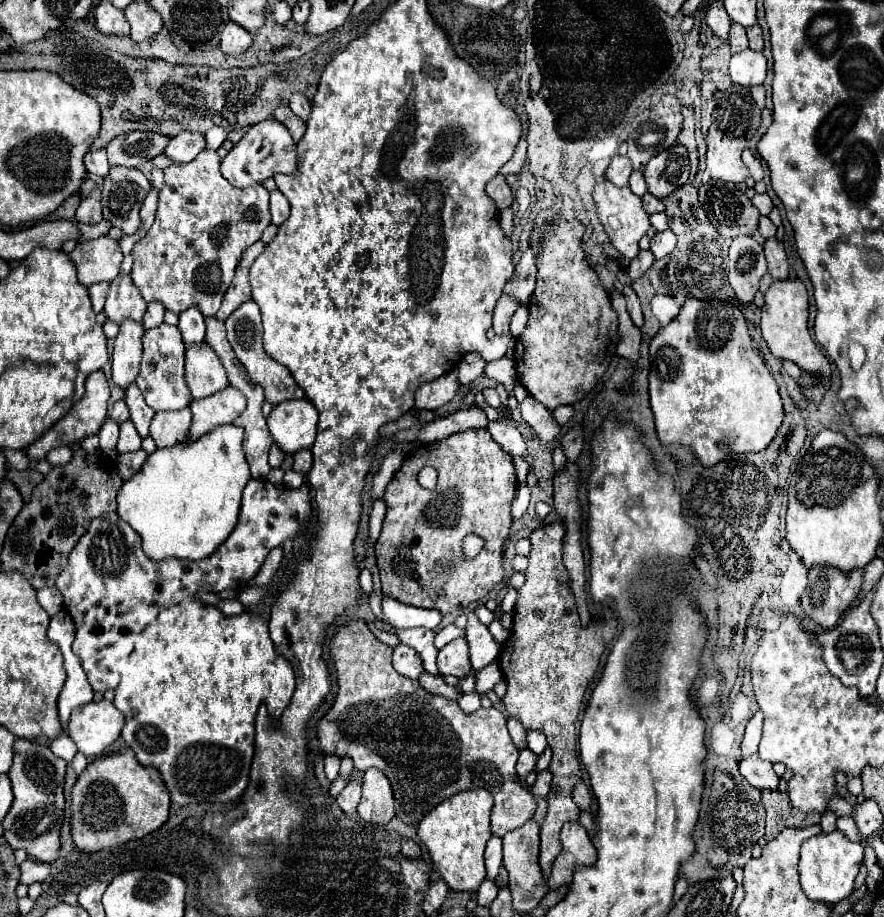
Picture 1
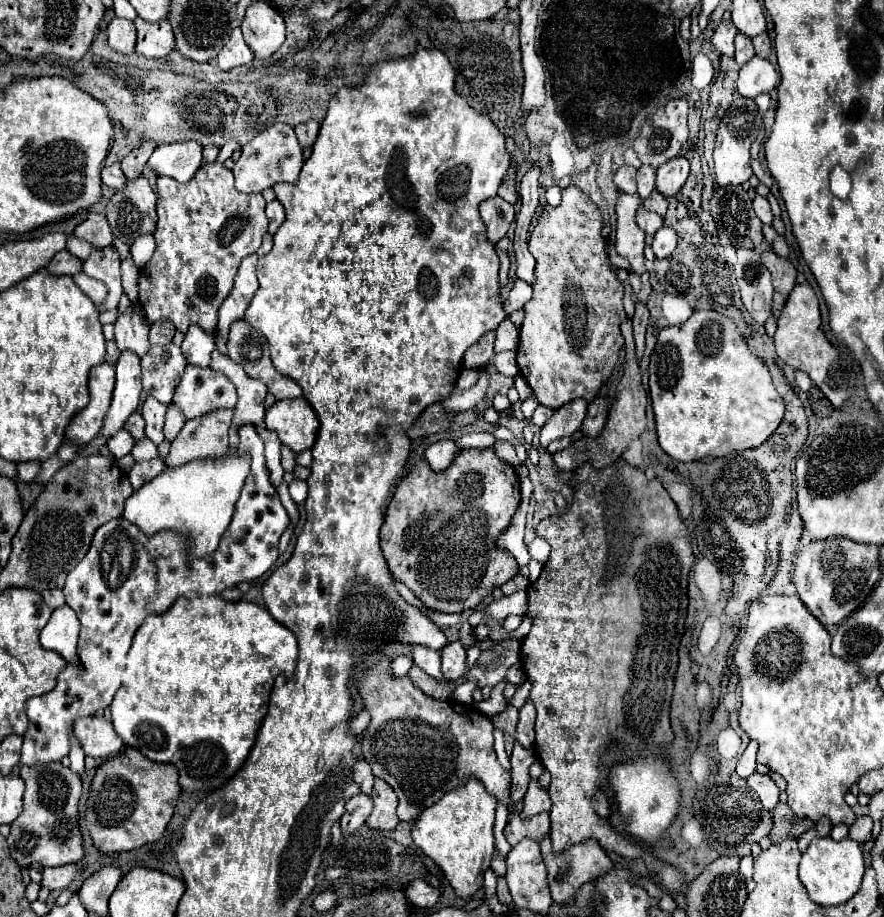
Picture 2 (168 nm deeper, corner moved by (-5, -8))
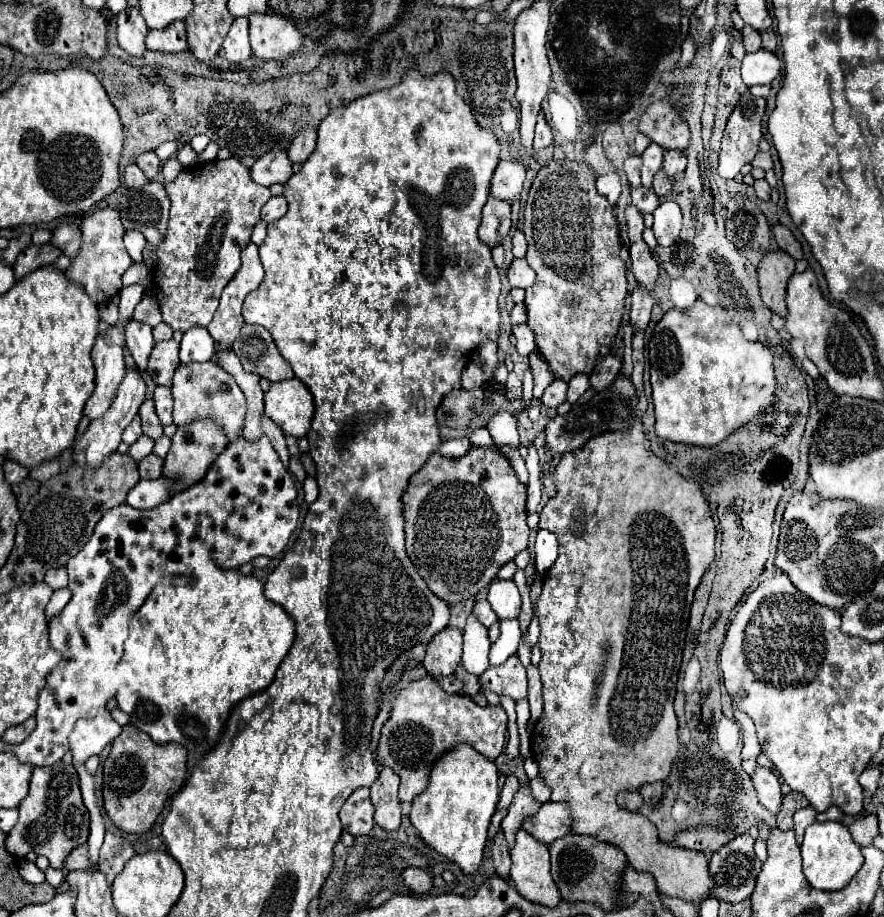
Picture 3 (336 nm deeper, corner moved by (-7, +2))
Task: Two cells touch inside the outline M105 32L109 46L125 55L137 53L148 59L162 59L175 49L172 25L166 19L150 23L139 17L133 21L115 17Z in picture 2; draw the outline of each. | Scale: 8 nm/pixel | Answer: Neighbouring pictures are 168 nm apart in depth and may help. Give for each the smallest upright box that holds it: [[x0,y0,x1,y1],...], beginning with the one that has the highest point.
[[105,17,137,55],[133,17,175,59]]

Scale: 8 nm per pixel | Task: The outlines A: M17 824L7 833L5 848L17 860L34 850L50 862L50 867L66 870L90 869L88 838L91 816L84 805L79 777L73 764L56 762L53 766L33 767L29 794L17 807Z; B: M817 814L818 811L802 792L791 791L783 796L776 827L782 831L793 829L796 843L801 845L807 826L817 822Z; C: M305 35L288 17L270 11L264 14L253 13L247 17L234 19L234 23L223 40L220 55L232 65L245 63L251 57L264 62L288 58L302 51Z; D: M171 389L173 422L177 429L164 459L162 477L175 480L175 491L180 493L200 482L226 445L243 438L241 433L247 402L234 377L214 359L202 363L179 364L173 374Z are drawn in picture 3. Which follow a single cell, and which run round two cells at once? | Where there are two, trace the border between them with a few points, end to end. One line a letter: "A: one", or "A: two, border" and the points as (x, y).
A: two, border (86, 843), (78, 845), (65, 858), (63, 867)
B: two, border (809, 805), (801, 807), (794, 814), (792, 817), (793, 828)
C: two, border (247, 16), (248, 40), (252, 56)
D: two, border (177, 426), (190, 423), (195, 419), (211, 419), (225, 435), (227, 444)

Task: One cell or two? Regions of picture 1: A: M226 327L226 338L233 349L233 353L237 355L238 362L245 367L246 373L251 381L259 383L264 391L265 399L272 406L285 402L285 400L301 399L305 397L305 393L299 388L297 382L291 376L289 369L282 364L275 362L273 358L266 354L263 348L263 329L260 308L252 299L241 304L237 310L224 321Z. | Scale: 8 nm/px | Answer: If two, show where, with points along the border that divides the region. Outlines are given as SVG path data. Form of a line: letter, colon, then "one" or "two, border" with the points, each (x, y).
A: one

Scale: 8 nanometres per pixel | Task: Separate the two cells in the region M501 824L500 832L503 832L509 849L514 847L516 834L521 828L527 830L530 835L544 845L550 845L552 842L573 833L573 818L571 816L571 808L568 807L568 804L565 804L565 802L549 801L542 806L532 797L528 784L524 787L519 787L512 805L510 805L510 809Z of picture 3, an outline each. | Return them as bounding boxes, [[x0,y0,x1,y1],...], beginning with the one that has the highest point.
[[500,784,542,849],[522,802,573,845]]

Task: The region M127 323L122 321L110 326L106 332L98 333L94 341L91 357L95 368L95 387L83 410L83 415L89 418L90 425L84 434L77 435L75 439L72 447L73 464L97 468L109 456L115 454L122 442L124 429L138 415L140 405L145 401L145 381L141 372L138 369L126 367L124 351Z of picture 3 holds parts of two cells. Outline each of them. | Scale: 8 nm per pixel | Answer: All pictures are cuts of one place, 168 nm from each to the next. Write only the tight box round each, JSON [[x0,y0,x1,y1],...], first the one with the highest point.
[[83,321,127,421],[72,369,145,468]]

